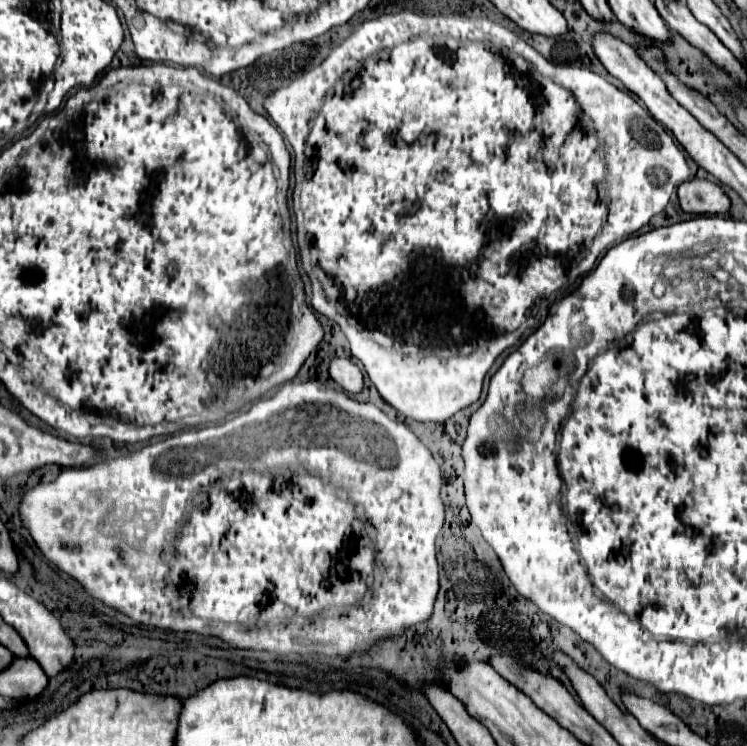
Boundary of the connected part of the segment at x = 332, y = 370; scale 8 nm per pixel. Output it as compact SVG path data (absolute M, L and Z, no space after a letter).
M335 358L329 366L329 374L347 394L353 394L353 396L361 394L361 390L363 390L363 372L349 358Z

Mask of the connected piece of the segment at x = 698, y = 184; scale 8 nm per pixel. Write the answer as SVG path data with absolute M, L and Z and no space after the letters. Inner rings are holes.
M691 178L677 188L679 206L687 214L727 214L731 208L729 196L719 184Z

